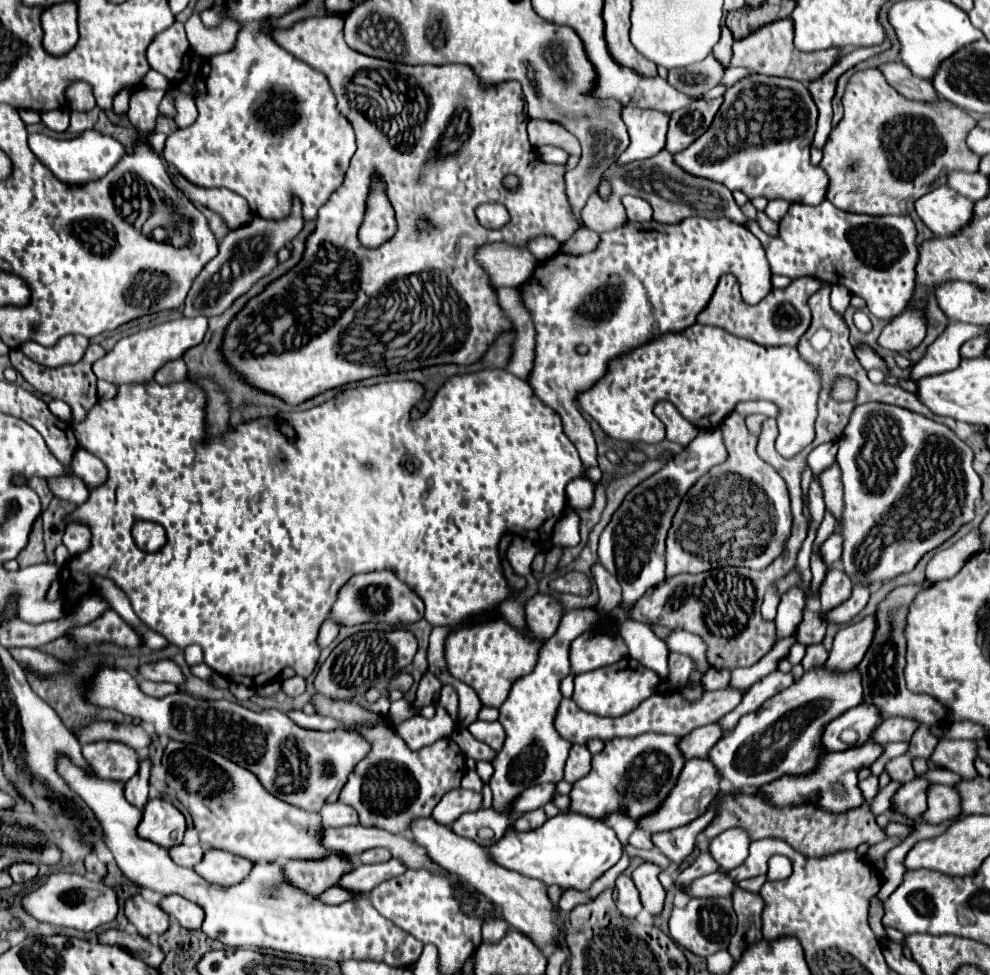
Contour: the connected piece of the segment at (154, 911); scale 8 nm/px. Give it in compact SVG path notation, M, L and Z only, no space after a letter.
M141 894L125 902L125 916L145 938L157 938L169 930L169 916L157 904L147 902Z

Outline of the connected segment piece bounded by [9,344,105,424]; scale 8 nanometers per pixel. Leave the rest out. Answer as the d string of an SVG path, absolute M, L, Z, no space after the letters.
M89 344L85 356L83 356L77 364L65 364L65 366L49 368L49 366L41 366L41 364L37 364L37 362L29 360L21 350L11 350L11 352L9 352L13 368L15 368L17 372L21 372L23 378L25 378L37 392L47 394L47 396L57 398L57 400L63 400L63 402L67 402L67 404L71 406L71 414L73 414L71 424L81 422L81 420L87 416L89 408L93 408L93 406L99 402L99 398L97 398L97 378L95 378L91 366L93 366L93 362L99 360L103 354L105 354L105 350L103 350L99 344Z

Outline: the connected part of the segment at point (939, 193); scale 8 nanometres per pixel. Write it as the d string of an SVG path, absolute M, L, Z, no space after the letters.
M939 186L915 200L915 212L933 234L951 236L971 220L973 202L949 186Z

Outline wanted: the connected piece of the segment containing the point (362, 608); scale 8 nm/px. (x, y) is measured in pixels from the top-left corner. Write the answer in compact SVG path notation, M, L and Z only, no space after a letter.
M381 570L371 574L355 574L339 590L337 600L329 612L329 620L339 626L357 626L365 622L385 622L385 624L413 624L423 618L421 598L407 588L393 572Z

